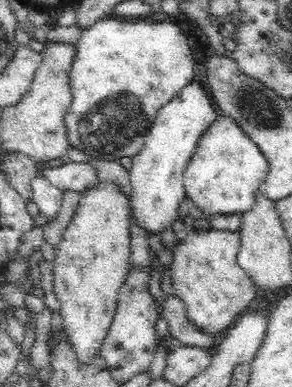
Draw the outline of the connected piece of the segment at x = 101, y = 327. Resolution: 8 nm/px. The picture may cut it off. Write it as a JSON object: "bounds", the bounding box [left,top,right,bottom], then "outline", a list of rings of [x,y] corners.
{"bounds":[53,181,130,361],"outline":[[[96,181],[80,196],[62,241],[57,244],[53,267],[53,290],[60,302],[63,332],[81,361],[89,361],[99,352],[115,315],[117,296],[130,269],[130,200],[123,185],[114,181]]]}

